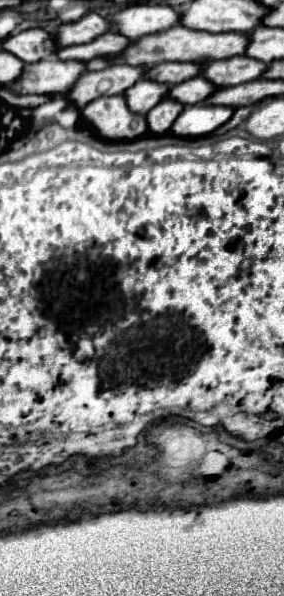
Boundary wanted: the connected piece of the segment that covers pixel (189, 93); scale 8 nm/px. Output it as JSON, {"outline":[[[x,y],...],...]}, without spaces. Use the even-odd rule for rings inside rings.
{"outline":[[[196,76],[192,80],[186,80],[182,84],[176,84],[170,88],[170,98],[178,100],[182,104],[198,104],[204,102],[212,92],[216,92],[216,84],[206,80],[204,76]]]}

